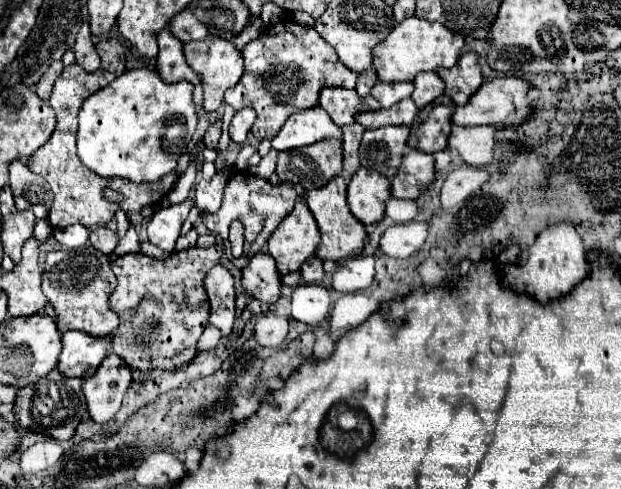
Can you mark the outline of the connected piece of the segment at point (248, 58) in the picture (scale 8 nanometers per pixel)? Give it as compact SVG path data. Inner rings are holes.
M280 20L268 28L262 30L262 34L248 42L244 48L242 48L242 56L244 56L244 76L240 78L240 82L226 90L226 102L234 108L234 106L250 106L256 110L256 122L252 126L252 134L258 138L258 140L272 140L274 134L278 134L278 130L284 126L286 118L290 114L296 114L298 110L308 110L308 108L314 108L318 106L318 94L322 88L326 86L340 86L340 88L354 88L356 86L356 80L358 80L358 74L354 74L352 70L348 70L338 54L334 54L334 48L312 28L312 26L302 26L294 20Z

